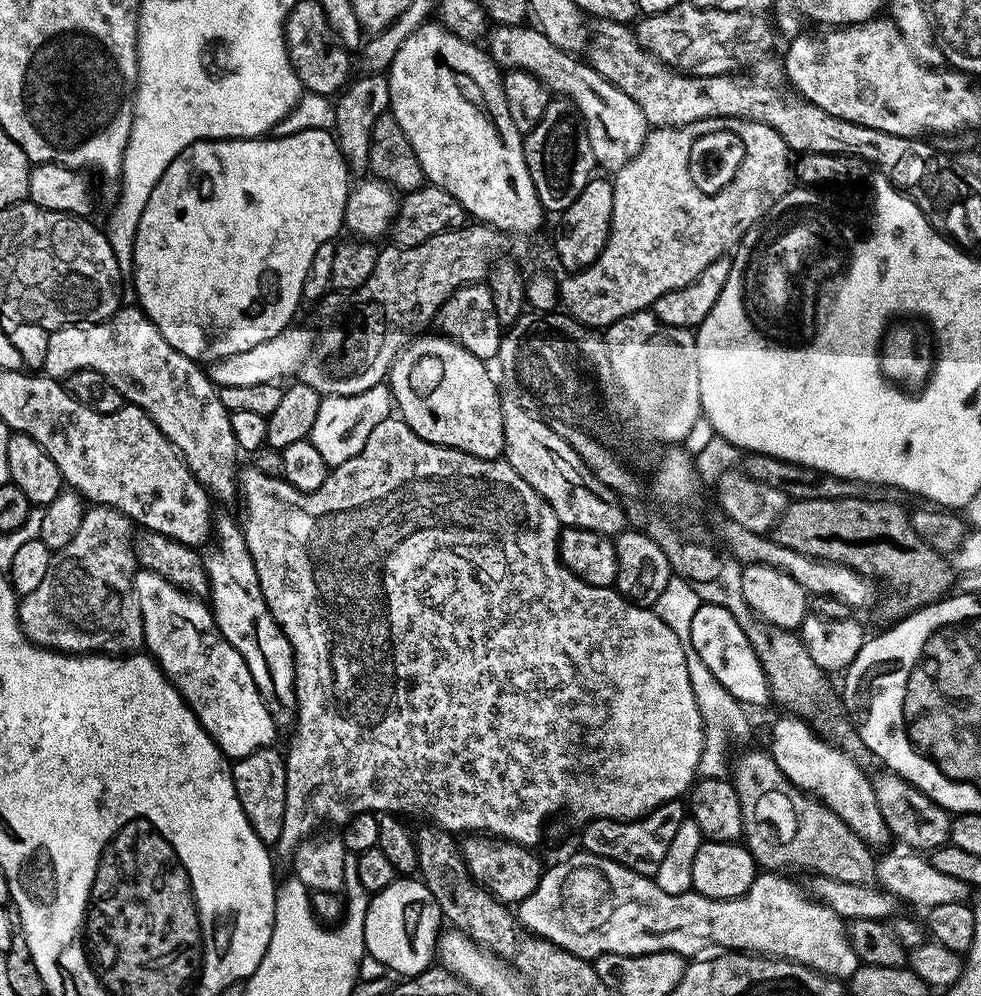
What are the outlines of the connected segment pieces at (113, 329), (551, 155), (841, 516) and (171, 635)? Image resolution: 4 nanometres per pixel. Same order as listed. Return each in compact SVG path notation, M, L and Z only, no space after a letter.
M122 306L110 319L100 324L67 324L47 333L48 349L44 352L43 371L52 379L63 381L76 372L97 372L124 395L125 401L141 408L152 419L154 426L176 447L188 469L213 497L220 500L237 499L238 480L234 475L238 449L234 442L234 430L230 430L230 413L222 406L222 398L207 371L186 354L174 350L166 338L152 325L152 319L139 306Z
M552 98L542 114L541 121L532 132L524 136L524 157L534 182L540 204L545 213L559 214L582 194L582 186L593 179L592 168L597 167L594 151L591 150L590 138L578 106L565 98Z
M855 496L854 498L834 498L833 500L793 500L780 515L774 529L774 538L798 554L813 556L815 560L829 560L842 566L850 566L863 576L885 580L896 587L896 593L884 600L884 616L888 622L895 622L925 604L934 604L937 600L949 595L954 584L954 569L941 553L936 552L918 534L914 534L911 515L900 504L892 500L872 500Z
M137 571L132 577L132 585L144 619L144 648L147 655L156 661L156 665L164 671L164 677L179 690L180 697L188 703L198 722L223 750L225 757L235 762L260 748L269 747L272 739L278 735L274 718L258 694L258 686L254 686L254 678L250 676L242 654L238 654L238 650L234 650L234 646L230 646L230 642L226 642L223 634L216 629L211 607L201 597L188 595L153 572Z

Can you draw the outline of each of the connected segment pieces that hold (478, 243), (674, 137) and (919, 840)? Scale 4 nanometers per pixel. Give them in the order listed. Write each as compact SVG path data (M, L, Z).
M472 222L463 228L434 234L434 238L418 246L381 247L378 262L374 262L374 274L370 274L362 286L358 286L355 292L329 291L319 301L320 313L316 316L316 324L320 329L314 332L314 347L300 367L299 379L320 392L321 397L362 394L362 390L370 390L370 386L385 383L388 370L401 348L413 334L423 329L420 328L423 324L431 325L435 321L436 311L443 306L446 298L462 286L481 283L487 277L492 265L505 255L504 240L505 233L489 225Z
M720 116L714 126L716 130L735 132L745 148L733 180L716 194L708 196L698 190L688 173L688 128L652 128L638 154L614 172L611 177L614 210L606 246L594 263L580 272L565 275L565 280L561 279L558 284L559 303L573 320L585 328L607 330L624 316L651 309L652 303L662 294L694 282L710 262L728 256L746 230L767 215L778 198L789 193L794 178L792 151L773 127L737 116Z
M887 770L881 771L881 776L878 775L873 779L874 794L878 798L878 810L882 810L882 818L886 818L886 826L889 833L893 837L896 836L901 840L903 847L908 850L915 850L921 854L931 853L937 848L943 848L950 841L950 826L952 825L952 816L948 809L944 808L938 802L934 802L922 790L918 790L909 780L904 780L895 772Z

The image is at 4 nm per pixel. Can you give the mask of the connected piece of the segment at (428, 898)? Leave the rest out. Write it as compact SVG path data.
M398 878L368 901L364 927L367 955L378 958L389 973L397 972L400 978L411 978L433 967L437 955L436 942L441 931L440 907L423 879Z

